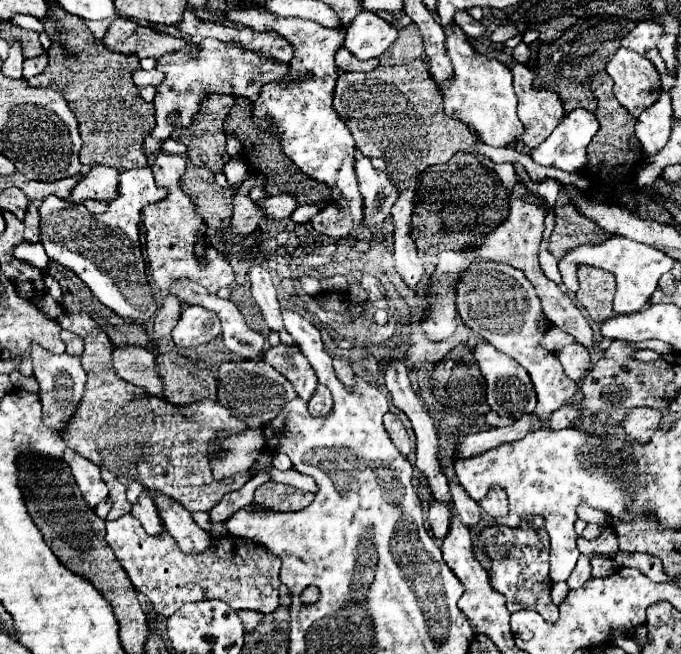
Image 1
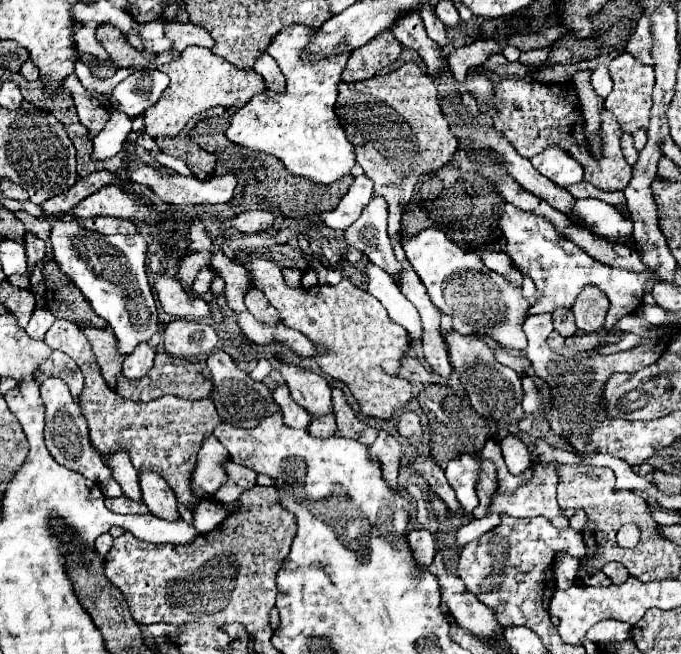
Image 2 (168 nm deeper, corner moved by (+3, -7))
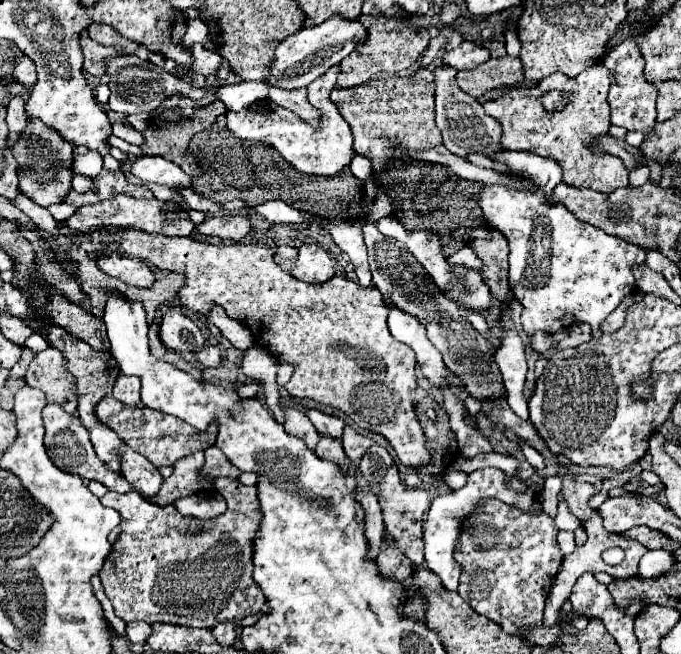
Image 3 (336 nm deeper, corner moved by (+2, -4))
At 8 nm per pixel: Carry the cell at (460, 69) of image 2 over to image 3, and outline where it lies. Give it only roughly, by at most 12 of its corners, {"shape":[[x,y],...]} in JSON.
{"shape":[[470,41],[446,51],[438,65],[474,69],[490,53]]}

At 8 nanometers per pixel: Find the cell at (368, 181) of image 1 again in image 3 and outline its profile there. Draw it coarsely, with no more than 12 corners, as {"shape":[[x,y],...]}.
{"shape":[[364,223],[372,283],[422,321],[478,401],[506,393],[490,345],[406,249]]}

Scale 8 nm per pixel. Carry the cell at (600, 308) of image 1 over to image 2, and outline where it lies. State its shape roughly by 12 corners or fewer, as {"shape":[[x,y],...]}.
{"shape":[[585,286],[571,310],[581,330],[605,324],[609,298]]}

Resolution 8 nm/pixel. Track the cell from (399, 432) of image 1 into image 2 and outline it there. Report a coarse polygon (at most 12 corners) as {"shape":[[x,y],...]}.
{"shape":[[381,430],[369,452],[381,462],[389,486],[397,488],[403,458],[399,440]]}

